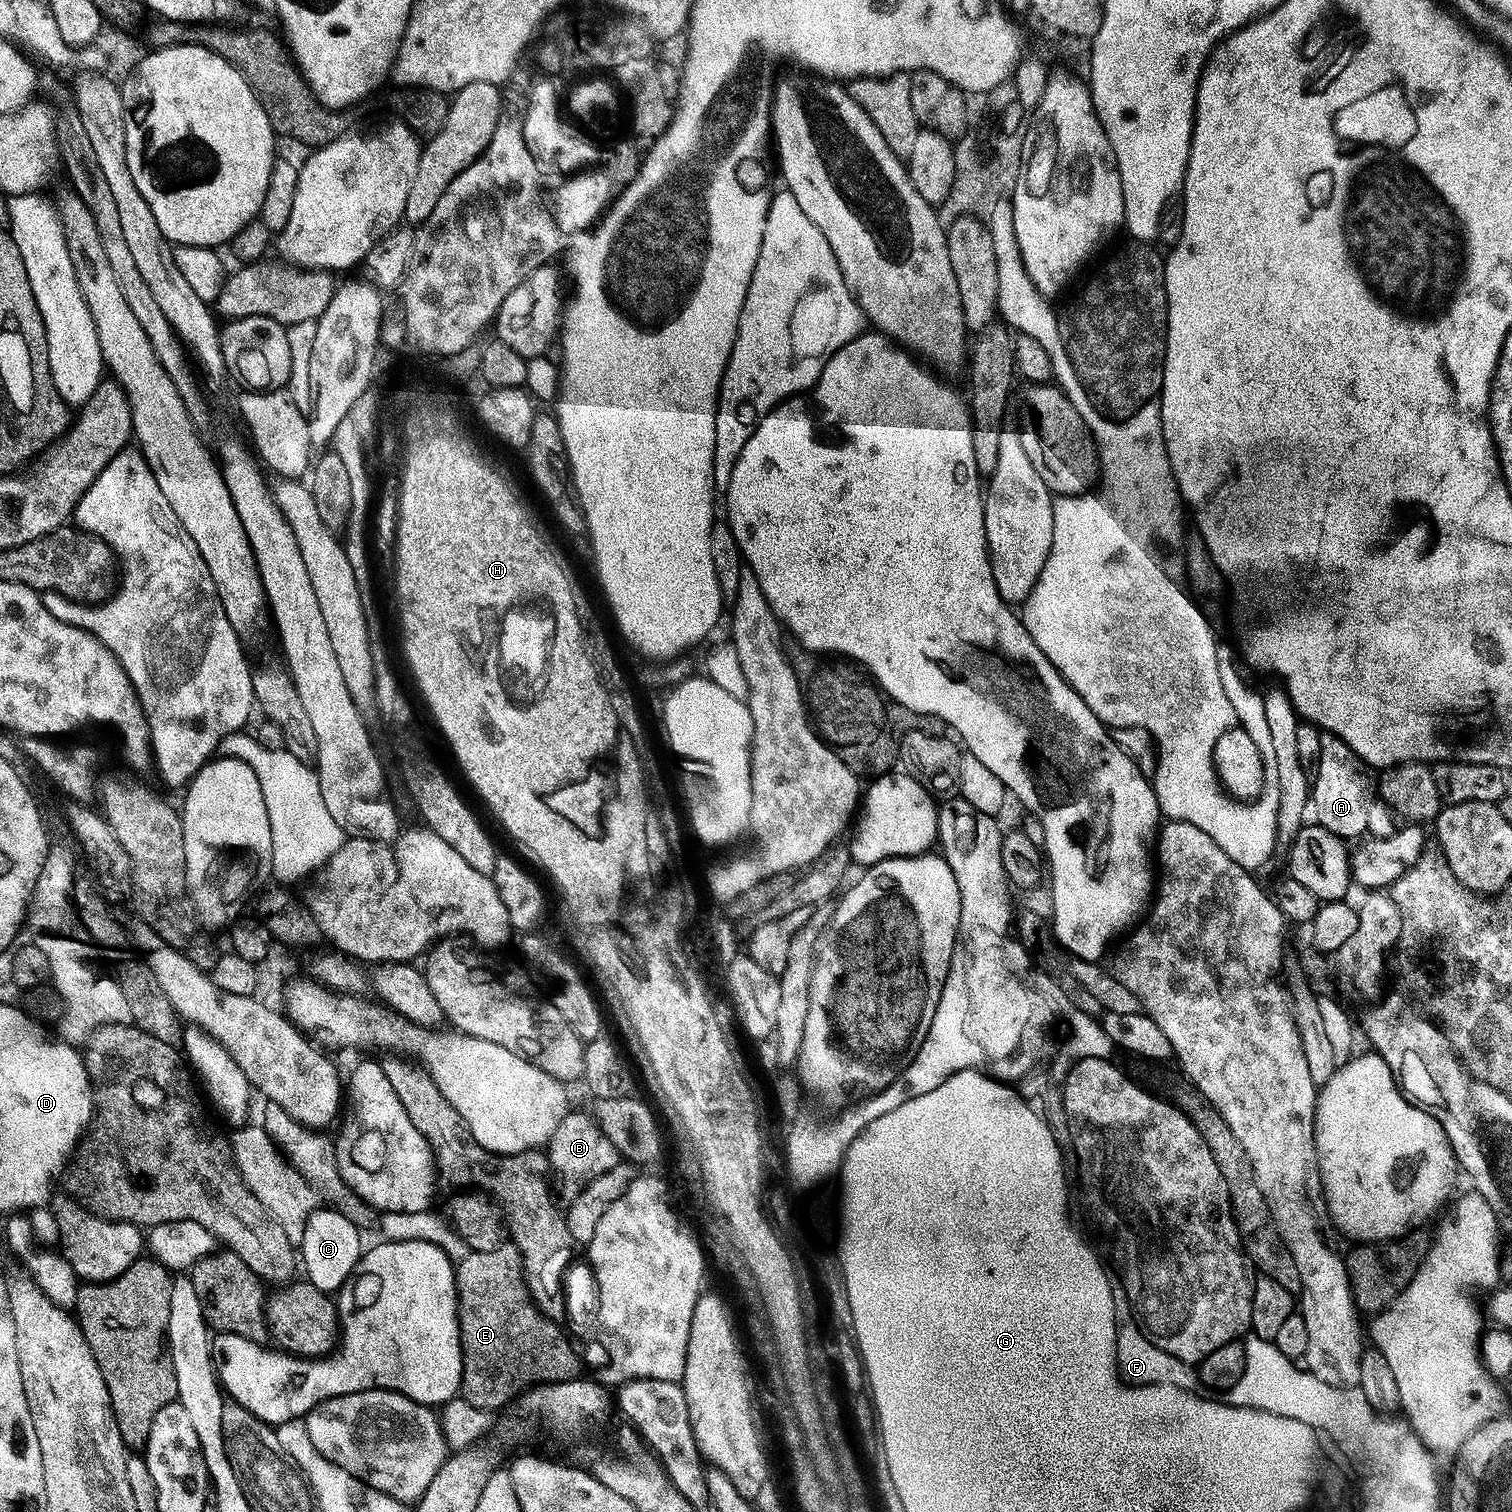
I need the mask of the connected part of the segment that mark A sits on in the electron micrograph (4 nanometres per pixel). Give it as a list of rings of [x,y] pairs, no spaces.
[[[1332,732],[1319,733],[1315,756],[1316,776],[1314,772],[1310,780],[1310,808],[1313,813],[1316,811],[1315,823],[1321,824],[1345,842],[1363,837],[1366,833],[1366,806],[1374,796],[1374,776],[1371,776],[1373,773],[1369,765]]]

